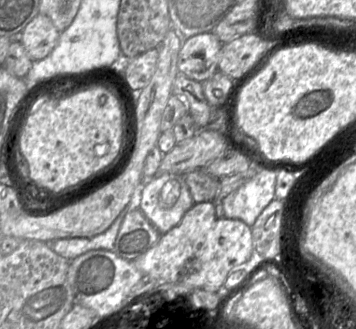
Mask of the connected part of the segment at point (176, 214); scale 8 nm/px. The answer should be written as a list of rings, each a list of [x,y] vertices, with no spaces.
[[[184,174],[155,175],[140,187],[139,209],[161,235],[177,226],[194,204]]]

